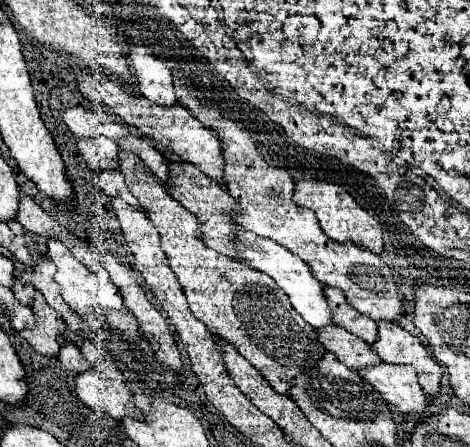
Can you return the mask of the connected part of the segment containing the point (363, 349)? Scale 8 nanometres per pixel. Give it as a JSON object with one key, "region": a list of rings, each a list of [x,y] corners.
{"region":[[[336,324],[318,330],[318,340],[326,350],[334,352],[336,358],[340,358],[340,362],[344,362],[348,368],[360,370],[382,362],[364,340],[360,340],[358,336]]]}

